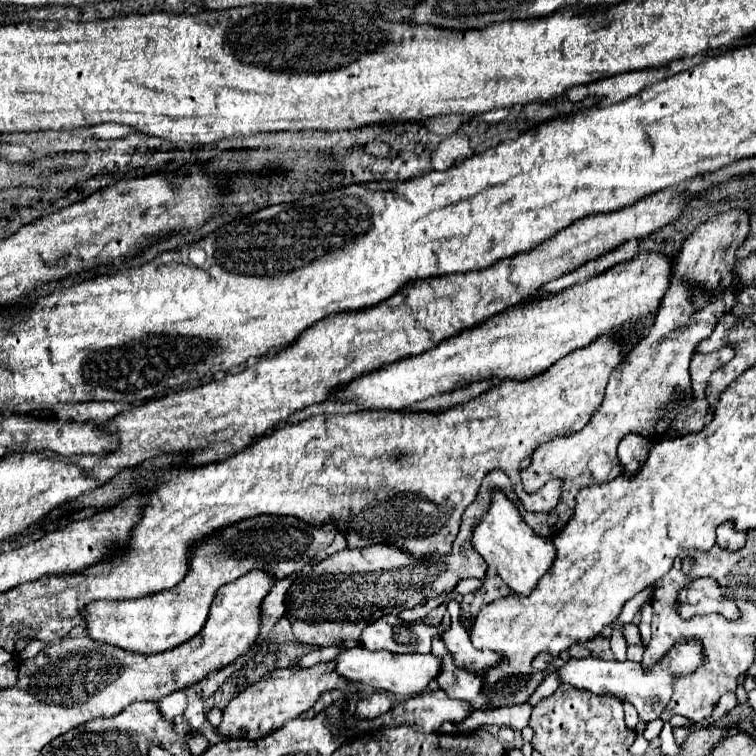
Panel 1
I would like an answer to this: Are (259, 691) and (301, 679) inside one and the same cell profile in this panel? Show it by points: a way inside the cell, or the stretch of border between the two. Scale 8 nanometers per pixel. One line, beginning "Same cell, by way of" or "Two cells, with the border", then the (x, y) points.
Same cell, by way of (278, 694)

